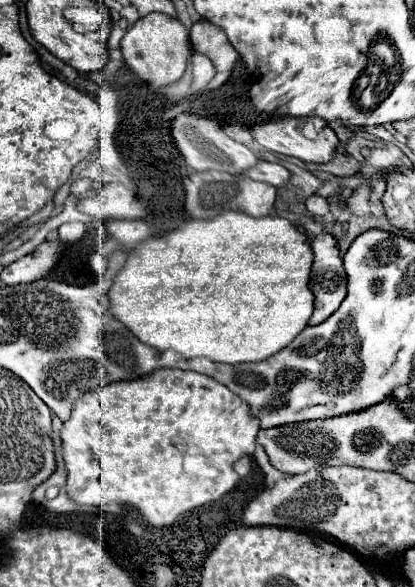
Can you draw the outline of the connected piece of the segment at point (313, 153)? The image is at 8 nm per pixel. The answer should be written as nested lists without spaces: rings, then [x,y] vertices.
[[[272,117],[270,121],[254,125],[250,129],[250,133],[264,149],[296,157],[304,163],[328,163],[336,151],[336,145],[338,145],[336,133],[328,127],[328,123],[324,119],[318,119],[318,117],[300,117],[300,119]]]

